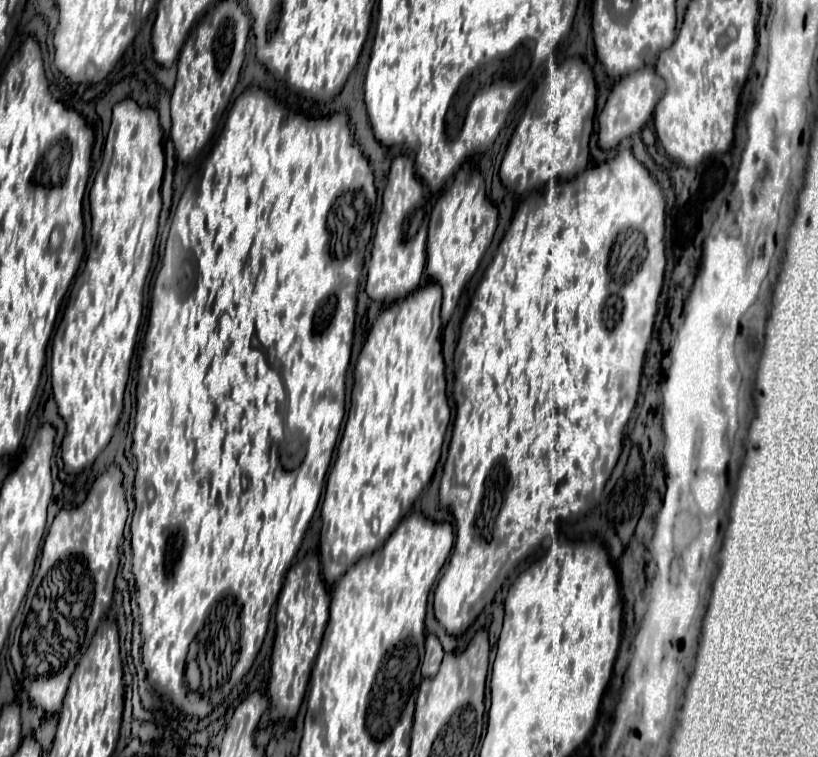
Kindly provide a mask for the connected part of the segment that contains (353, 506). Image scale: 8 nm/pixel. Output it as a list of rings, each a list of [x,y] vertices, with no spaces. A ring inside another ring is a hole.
[[[426,283],[402,301],[394,301],[390,307],[380,311],[376,317],[366,343],[358,355],[354,367],[352,401],[348,411],[348,421],[338,445],[338,457],[330,469],[324,503],[322,503],[322,531],[320,531],[320,559],[322,573],[328,583],[338,581],[342,573],[362,555],[370,555],[386,537],[394,531],[394,525],[412,509],[420,491],[430,481],[434,467],[440,459],[440,449],[444,443],[444,433],[448,421],[436,421],[434,413],[428,409],[428,367],[434,359],[434,351],[440,351],[440,303],[442,291],[438,283]],[[378,517],[380,529],[374,535],[370,531],[370,521]]]

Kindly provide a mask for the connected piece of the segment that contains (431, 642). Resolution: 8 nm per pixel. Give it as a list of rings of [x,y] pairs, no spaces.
[[[426,635],[426,655],[424,655],[424,661],[422,661],[422,675],[424,677],[434,677],[438,667],[440,667],[440,661],[442,661],[442,645],[440,641],[436,639],[436,635]]]

